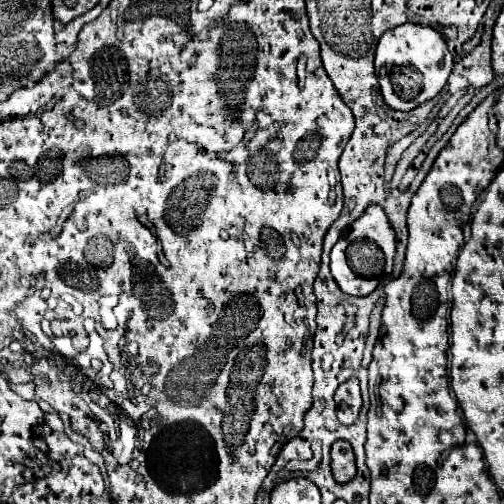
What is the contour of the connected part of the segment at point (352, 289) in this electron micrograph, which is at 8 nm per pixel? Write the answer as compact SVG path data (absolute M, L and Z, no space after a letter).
M375 204L369 206L363 216L359 216L339 238L339 242L331 250L331 274L337 286L351 296L367 296L371 294L379 282L385 278L385 254L379 248L379 240L395 240L395 230L385 214L385 210Z

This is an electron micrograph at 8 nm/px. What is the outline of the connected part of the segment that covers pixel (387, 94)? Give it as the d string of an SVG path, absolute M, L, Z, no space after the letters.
M401 24L387 30L377 44L375 54L375 74L379 78L381 94L389 108L393 110L411 110L419 104L437 96L453 70L453 56L447 50L447 42L431 26L421 24Z

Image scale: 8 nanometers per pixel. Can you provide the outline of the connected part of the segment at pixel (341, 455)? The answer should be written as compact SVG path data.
M337 440L331 446L331 472L339 484L345 484L355 478L355 474L357 474L355 454L347 440Z

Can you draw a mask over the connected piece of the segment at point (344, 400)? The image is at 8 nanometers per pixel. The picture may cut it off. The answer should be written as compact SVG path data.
M349 378L347 382L343 382L337 392L335 392L335 402L337 402L337 418L341 424L351 426L361 410L361 392L359 392L359 380L357 378Z

